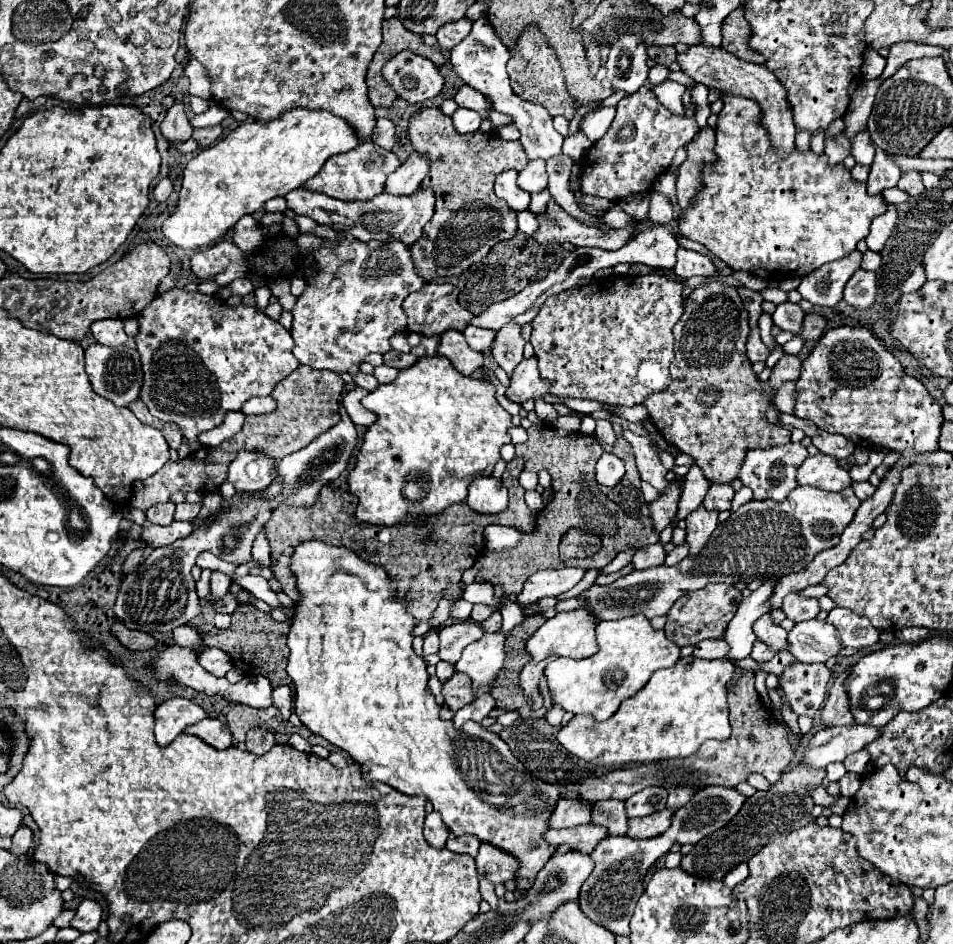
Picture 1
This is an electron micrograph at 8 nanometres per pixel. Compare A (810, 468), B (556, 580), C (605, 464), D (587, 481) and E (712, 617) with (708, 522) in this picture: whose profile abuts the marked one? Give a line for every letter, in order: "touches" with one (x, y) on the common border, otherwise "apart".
A: apart
B: apart
C: apart
D: apart
E: apart

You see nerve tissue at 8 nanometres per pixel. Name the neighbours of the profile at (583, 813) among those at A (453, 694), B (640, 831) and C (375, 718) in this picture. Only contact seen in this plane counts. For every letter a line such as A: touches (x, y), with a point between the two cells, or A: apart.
A: apart
B: apart
C: touches (551, 812)

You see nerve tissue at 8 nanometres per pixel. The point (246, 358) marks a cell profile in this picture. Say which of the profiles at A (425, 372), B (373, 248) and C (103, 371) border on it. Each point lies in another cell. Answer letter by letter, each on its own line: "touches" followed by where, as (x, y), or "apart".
A: apart
B: touches (292, 348)
C: touches (142, 371)

